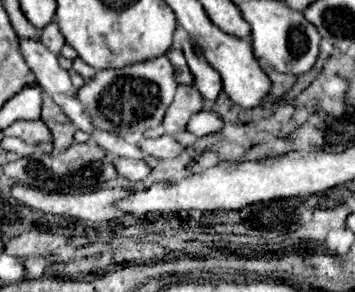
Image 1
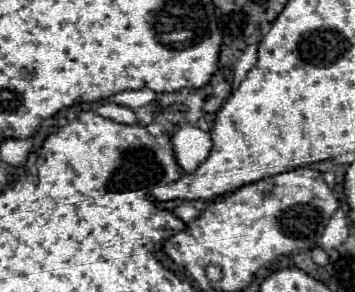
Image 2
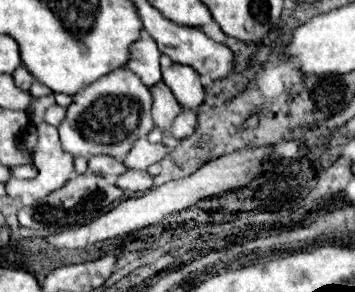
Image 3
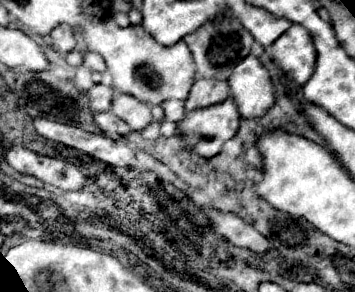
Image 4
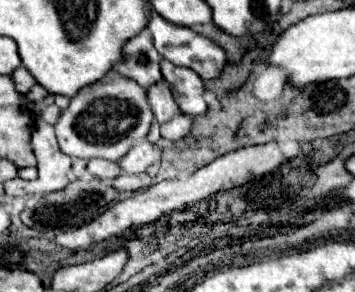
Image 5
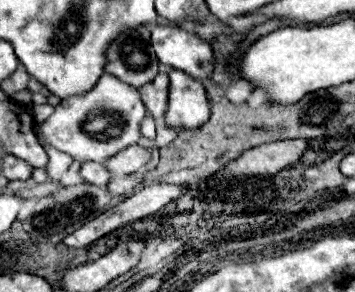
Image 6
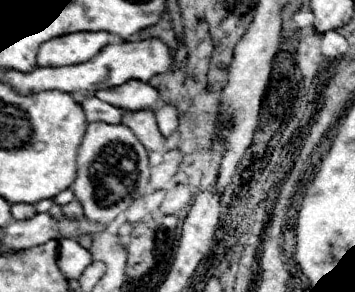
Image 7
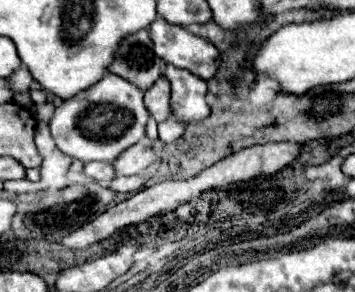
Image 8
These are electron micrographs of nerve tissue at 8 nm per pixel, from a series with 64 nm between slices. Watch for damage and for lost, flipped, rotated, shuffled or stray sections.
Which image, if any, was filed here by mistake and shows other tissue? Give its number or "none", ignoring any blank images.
2

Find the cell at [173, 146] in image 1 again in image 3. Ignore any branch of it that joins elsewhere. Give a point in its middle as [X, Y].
[143, 154]

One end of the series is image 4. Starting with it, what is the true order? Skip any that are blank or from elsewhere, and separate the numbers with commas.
4, 6, 8, 5, 3, 7, 1

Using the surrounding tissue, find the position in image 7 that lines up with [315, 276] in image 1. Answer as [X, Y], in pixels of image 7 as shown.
[354, 81]

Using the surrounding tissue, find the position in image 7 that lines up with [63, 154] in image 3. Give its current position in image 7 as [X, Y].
[106, 236]

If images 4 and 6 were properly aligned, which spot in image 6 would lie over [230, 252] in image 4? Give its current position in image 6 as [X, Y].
[293, 171]

